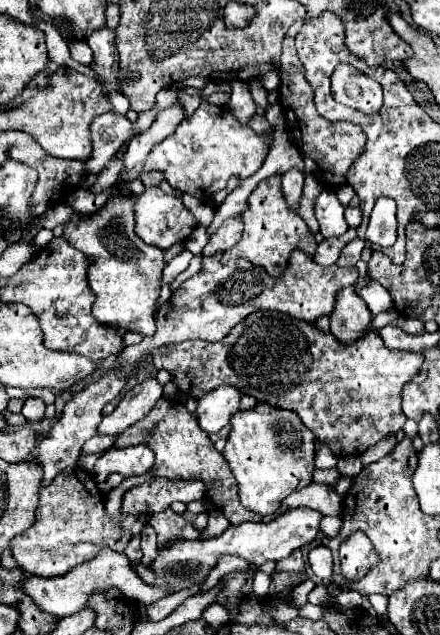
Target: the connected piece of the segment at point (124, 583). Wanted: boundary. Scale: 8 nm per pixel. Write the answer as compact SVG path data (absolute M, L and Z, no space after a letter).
M109 548L101 550L101 554L97 554L97 558L91 558L89 562L83 562L81 566L75 566L73 570L69 570L69 574L63 574L63 576L57 576L57 578L35 576L35 578L25 578L21 582L21 590L27 596L31 596L35 606L39 606L39 610L43 610L47 614L53 614L57 618L65 618L65 616L71 616L71 614L83 610L93 594L103 594L111 588L115 588L123 596L127 596L131 600L137 600L137 602L143 602L143 604L151 604L151 602L169 594L169 592L159 590L155 586L147 586L135 574L135 570L131 568L129 558L125 554L117 554L115 550L109 550Z

